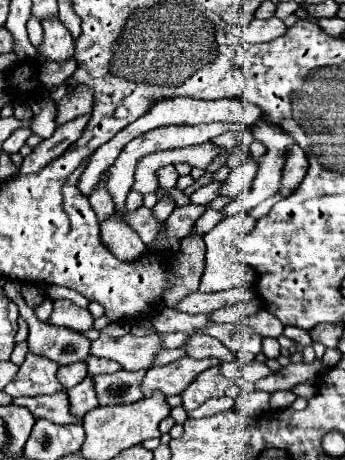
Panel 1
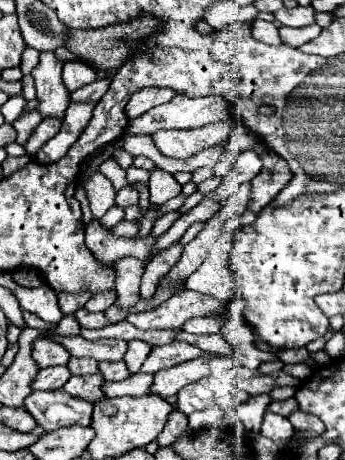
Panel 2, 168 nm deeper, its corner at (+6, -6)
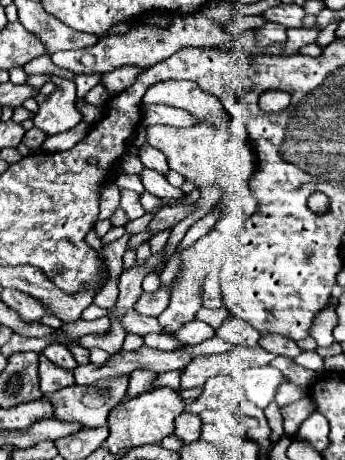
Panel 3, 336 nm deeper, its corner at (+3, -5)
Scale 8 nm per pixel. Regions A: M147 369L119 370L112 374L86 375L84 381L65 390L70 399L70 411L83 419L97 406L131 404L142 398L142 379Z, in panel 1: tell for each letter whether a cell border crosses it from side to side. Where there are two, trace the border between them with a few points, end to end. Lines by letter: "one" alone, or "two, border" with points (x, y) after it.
A: two, border (93, 377), (93, 385), (99, 404)

